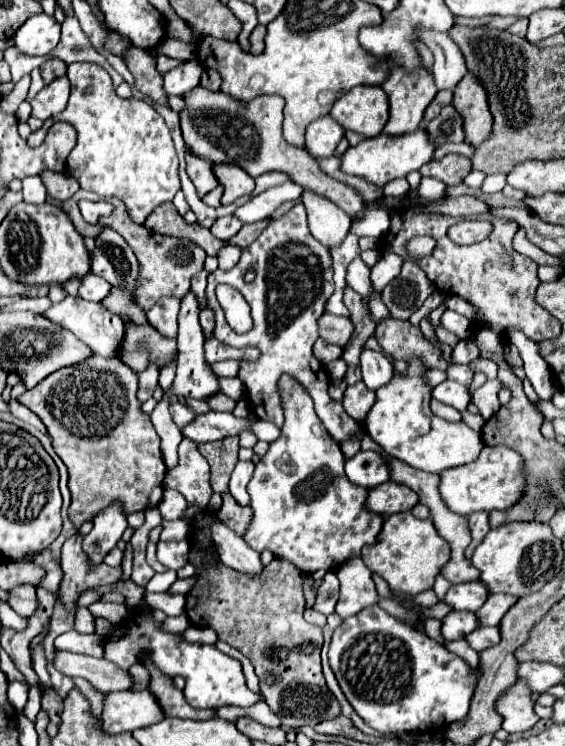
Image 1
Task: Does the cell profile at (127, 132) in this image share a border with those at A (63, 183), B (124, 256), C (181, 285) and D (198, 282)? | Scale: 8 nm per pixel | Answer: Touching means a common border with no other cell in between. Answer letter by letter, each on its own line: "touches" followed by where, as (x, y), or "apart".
A: touches (73, 177)
B: apart
C: touches (126, 209)
D: apart

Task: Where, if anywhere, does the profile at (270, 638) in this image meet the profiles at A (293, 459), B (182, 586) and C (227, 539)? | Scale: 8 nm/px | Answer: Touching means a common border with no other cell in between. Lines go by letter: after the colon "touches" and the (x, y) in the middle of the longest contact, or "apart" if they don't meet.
A: touches (291, 563)
B: touches (193, 584)
C: touches (239, 571)

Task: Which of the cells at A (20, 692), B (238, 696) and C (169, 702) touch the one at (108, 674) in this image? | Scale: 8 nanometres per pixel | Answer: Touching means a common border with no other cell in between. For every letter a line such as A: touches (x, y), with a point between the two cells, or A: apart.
A: apart
B: touches (115, 664)
C: apart

